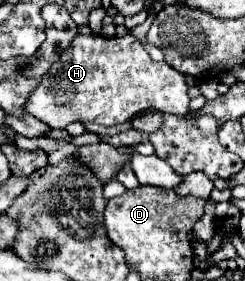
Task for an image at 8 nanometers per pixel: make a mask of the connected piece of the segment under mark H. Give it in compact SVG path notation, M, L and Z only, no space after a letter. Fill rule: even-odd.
M90 33L76 35L72 39L70 47L60 55L58 61L52 63L42 81L32 89L24 109L48 127L56 129L64 129L74 121L90 121L112 127L126 123L152 107L162 113L186 115L190 111L190 97L186 91L188 87L184 83L184 75L172 69L166 61L152 61L142 43L132 35L108 39L98 33ZM98 91L104 99L96 99Z

